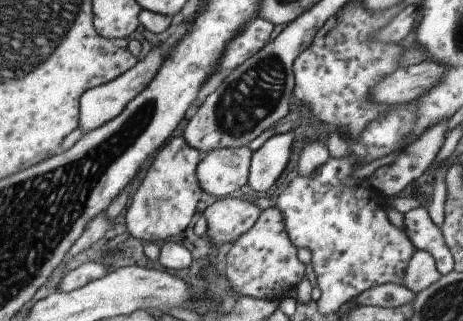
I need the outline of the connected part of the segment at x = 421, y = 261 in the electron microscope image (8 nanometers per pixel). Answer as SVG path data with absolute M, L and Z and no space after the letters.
M416 249L405 268L405 275L401 284L411 291L417 292L427 289L440 278L440 275L439 270L435 267L432 255Z

